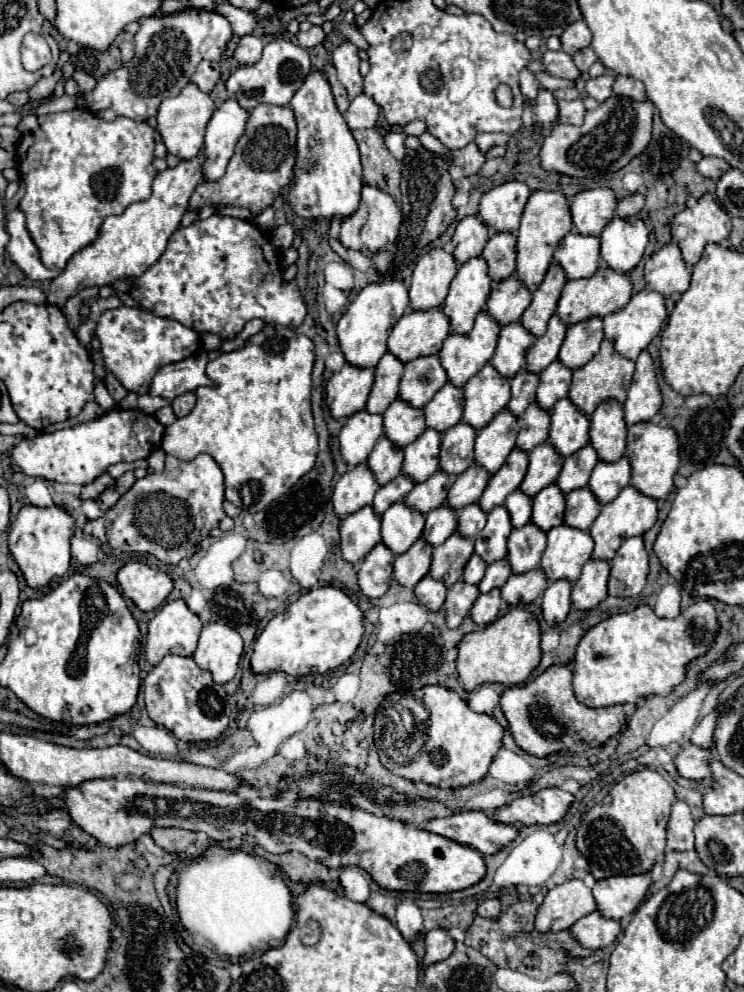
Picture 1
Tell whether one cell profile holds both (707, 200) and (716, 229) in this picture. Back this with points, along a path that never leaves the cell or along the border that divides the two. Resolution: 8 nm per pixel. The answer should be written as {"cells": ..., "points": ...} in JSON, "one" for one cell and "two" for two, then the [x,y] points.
{"cells":"one","points":[[707,215]]}

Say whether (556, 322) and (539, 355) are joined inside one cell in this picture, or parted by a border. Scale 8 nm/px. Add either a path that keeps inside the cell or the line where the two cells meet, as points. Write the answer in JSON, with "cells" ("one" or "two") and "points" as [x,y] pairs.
{"cells":"one","points":[[551,347],[539,354]]}

